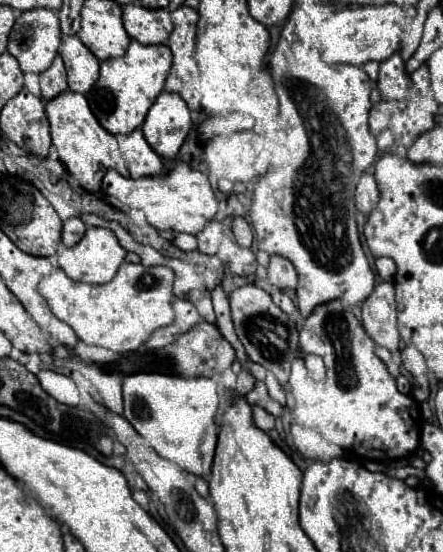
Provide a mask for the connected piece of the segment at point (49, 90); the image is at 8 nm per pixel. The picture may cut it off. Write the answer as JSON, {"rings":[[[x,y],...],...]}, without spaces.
{"rings":[[[60,55],[54,59],[54,63],[44,73],[40,73],[40,89],[42,89],[44,101],[52,101],[54,97],[58,97],[58,93],[64,93],[68,89],[66,69],[64,69]]]}

